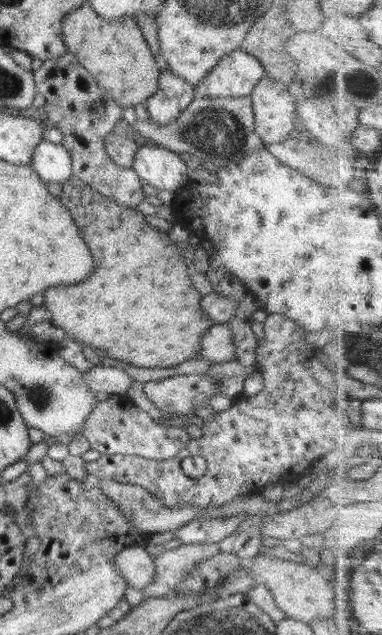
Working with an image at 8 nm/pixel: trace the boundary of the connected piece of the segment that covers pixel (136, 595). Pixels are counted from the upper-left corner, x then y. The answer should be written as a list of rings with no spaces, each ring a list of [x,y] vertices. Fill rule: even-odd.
[[[141,546],[129,547],[113,556],[113,565],[127,579],[125,600],[132,607],[139,606],[145,600],[143,588],[153,584],[157,574],[153,558]]]

